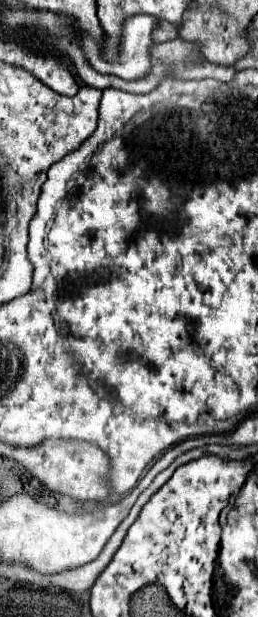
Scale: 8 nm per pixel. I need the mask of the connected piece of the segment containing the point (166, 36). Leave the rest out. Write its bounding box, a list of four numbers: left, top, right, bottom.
[152,21,178,43]

